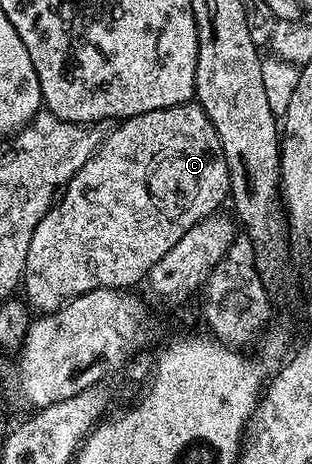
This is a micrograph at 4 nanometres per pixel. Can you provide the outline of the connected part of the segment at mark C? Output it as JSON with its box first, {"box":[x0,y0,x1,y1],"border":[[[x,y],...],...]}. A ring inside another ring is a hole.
{"box":[22,102,229,314],"border":[[[197,102],[136,114],[115,123],[107,131],[105,140],[102,141],[102,145],[99,146],[93,158],[88,162],[84,162],[84,166],[80,166],[80,170],[76,170],[76,174],[64,186],[57,202],[46,212],[44,218],[37,224],[36,230],[33,231],[28,246],[28,256],[25,258],[25,270],[22,279],[22,290],[26,292],[24,298],[27,305],[33,311],[45,314],[54,312],[76,297],[88,294],[92,290],[100,290],[101,288],[130,290],[135,287],[133,284],[141,285],[146,279],[146,273],[152,270],[152,266],[156,266],[156,262],[160,262],[160,258],[164,258],[164,254],[168,254],[168,250],[172,250],[172,246],[176,246],[176,242],[180,242],[180,238],[184,238],[184,234],[188,234],[188,230],[192,226],[198,224],[206,216],[217,213],[221,209],[218,207],[222,203],[227,203],[229,195],[229,170],[225,164],[224,150],[221,149],[220,138],[216,134],[216,126],[212,126],[208,114],[204,114],[204,110]]]}

